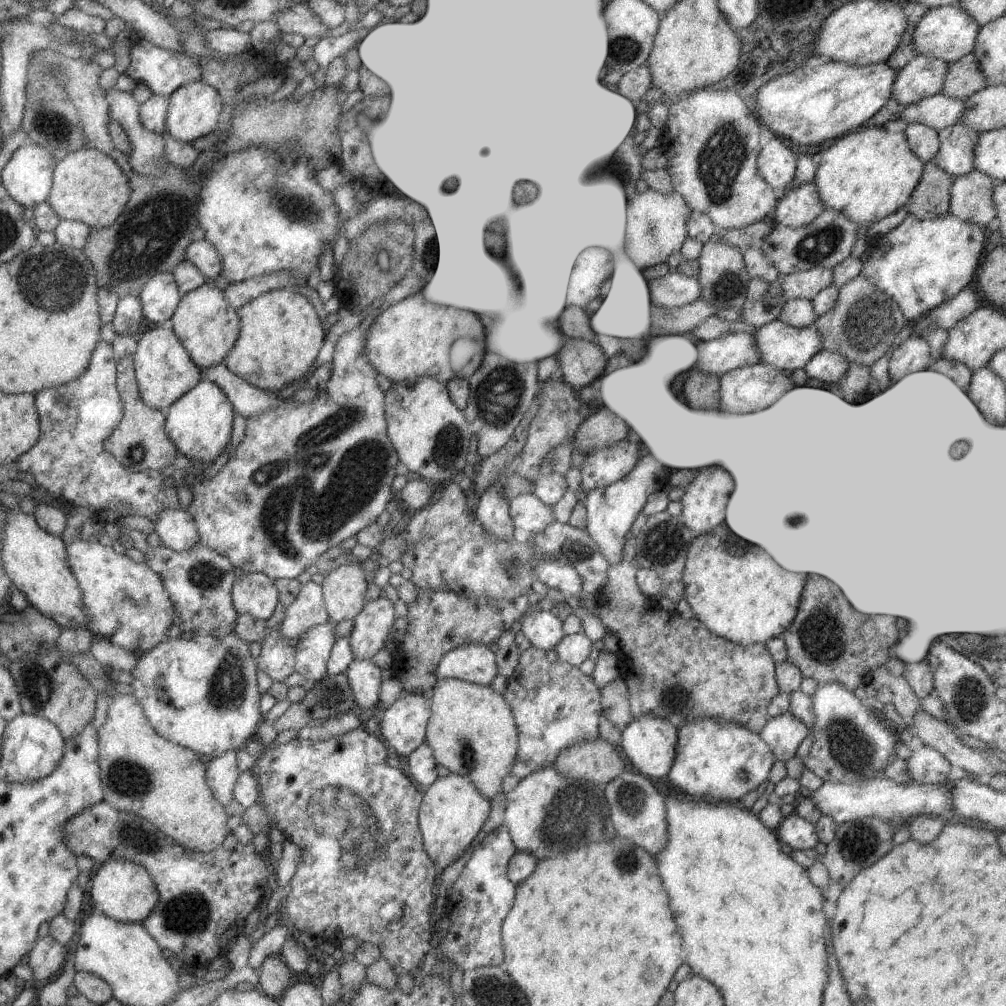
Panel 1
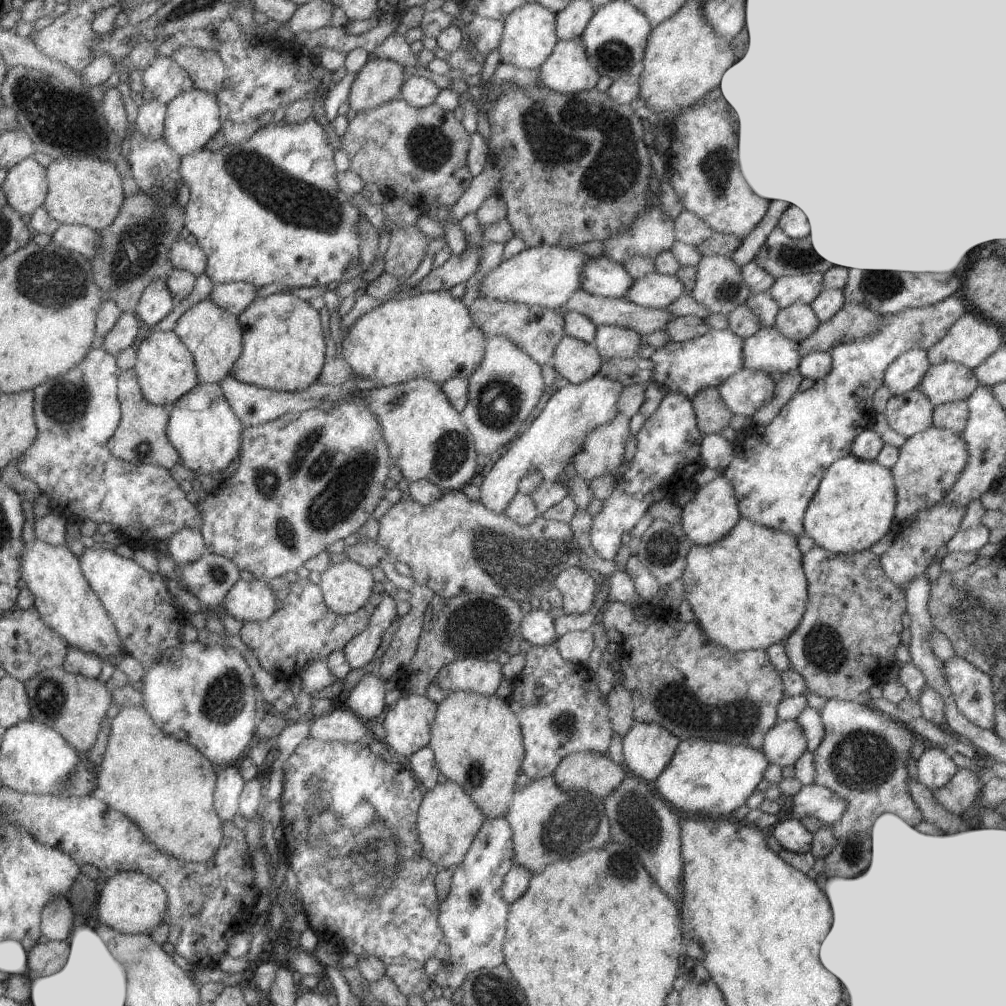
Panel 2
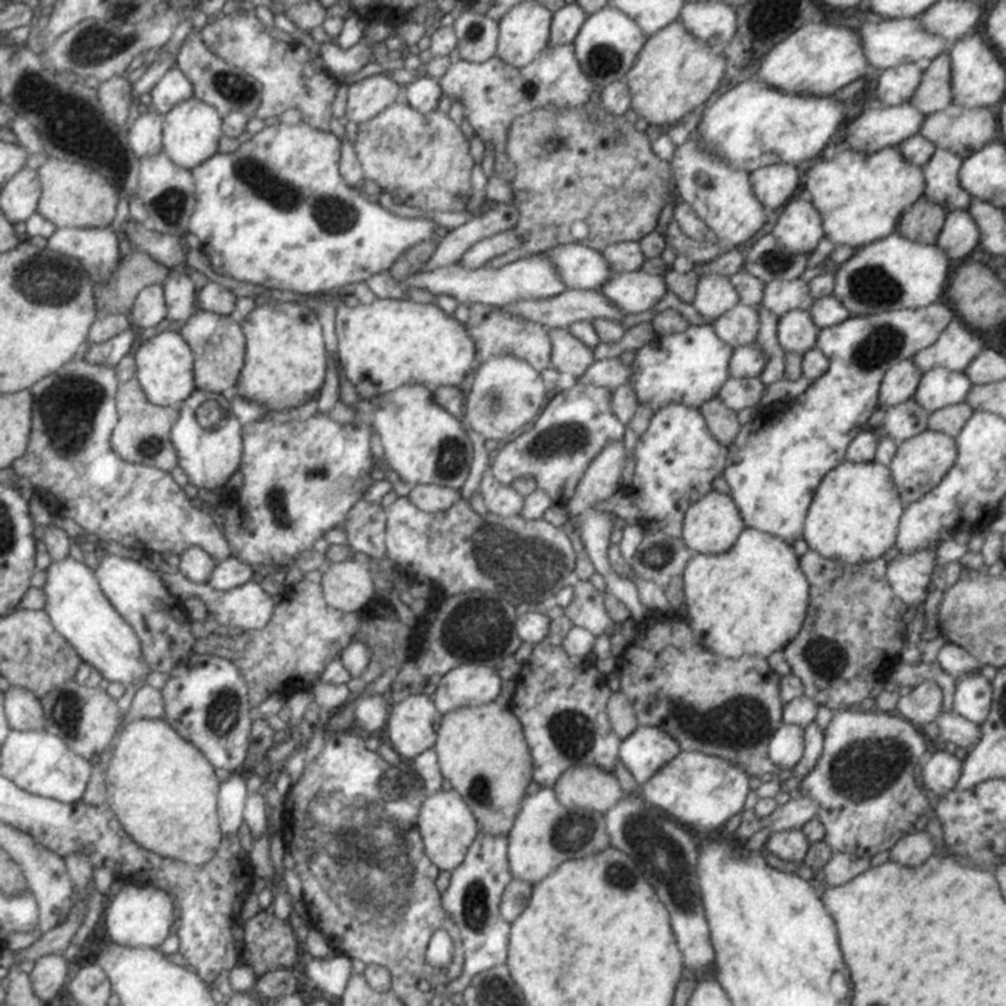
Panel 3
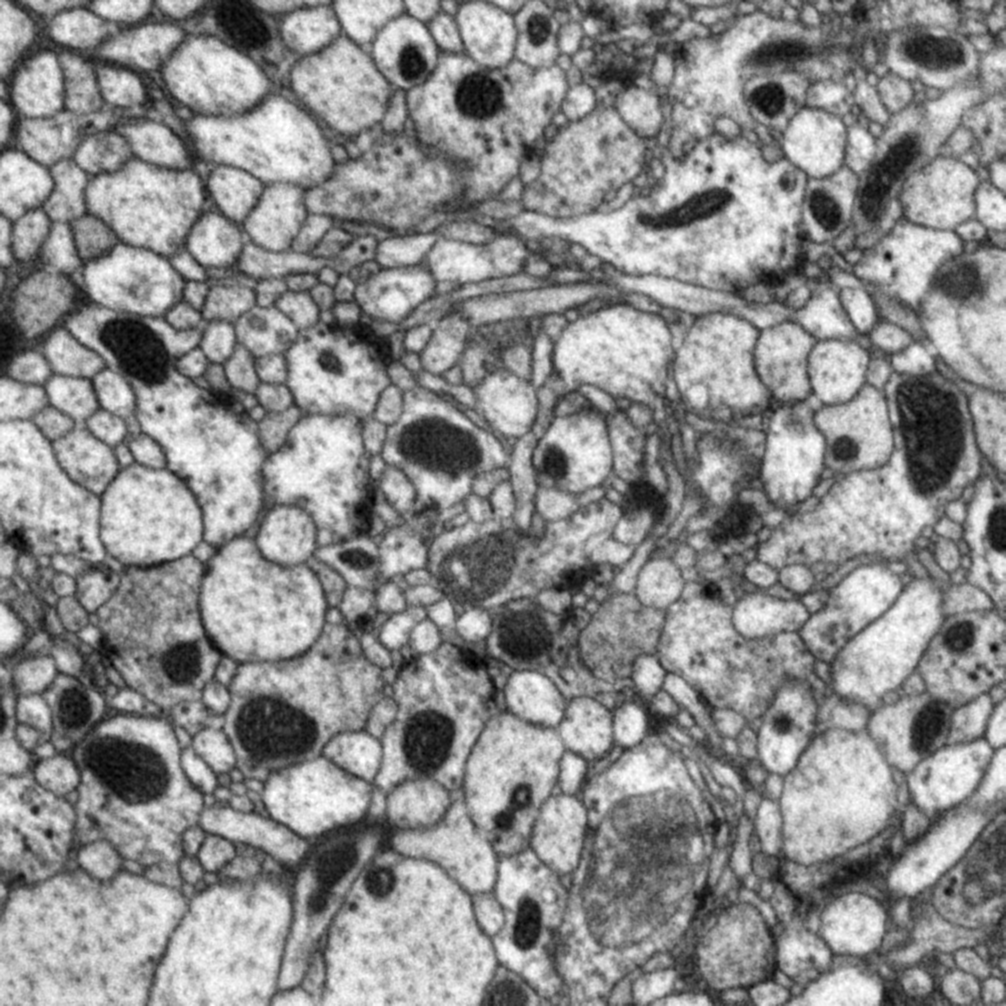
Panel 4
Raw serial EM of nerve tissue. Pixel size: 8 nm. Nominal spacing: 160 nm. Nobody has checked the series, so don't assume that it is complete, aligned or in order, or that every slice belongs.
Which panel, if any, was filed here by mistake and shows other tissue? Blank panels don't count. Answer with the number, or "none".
none

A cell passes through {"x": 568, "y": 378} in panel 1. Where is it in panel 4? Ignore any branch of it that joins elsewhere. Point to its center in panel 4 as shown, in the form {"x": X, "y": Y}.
{"x": 448, "y": 341}

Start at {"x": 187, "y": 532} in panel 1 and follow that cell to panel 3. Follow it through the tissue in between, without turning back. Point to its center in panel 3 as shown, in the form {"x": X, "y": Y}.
{"x": 196, "y": 566}

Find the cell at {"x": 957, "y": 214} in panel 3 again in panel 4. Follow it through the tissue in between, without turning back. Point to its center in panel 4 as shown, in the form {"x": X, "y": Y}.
{"x": 59, "y": 249}

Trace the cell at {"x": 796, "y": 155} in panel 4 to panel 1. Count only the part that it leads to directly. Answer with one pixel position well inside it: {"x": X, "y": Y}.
{"x": 194, "y": 109}

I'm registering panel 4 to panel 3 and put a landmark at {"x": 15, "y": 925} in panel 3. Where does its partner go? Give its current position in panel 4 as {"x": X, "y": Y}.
{"x": 990, "y": 925}

